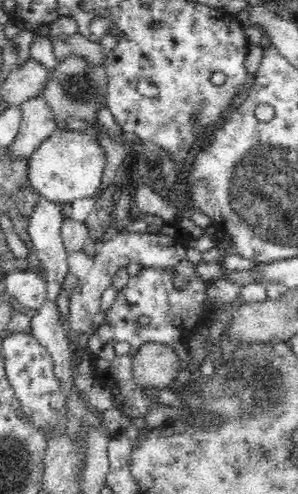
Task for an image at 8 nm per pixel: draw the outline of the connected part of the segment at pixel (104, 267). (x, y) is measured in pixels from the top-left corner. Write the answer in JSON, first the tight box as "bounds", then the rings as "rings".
{"bounds":[63,232,186,340],"rings":[[[118,232],[110,241],[98,245],[94,263],[90,273],[72,291],[69,303],[68,324],[63,327],[70,328],[68,337],[70,340],[81,333],[86,333],[91,329],[94,316],[100,312],[101,295],[112,286],[114,276],[120,268],[125,268],[128,264],[137,263],[142,268],[154,267],[156,269],[173,270],[186,256],[186,247],[178,240],[169,235],[149,234],[149,233],[127,233]]]}

